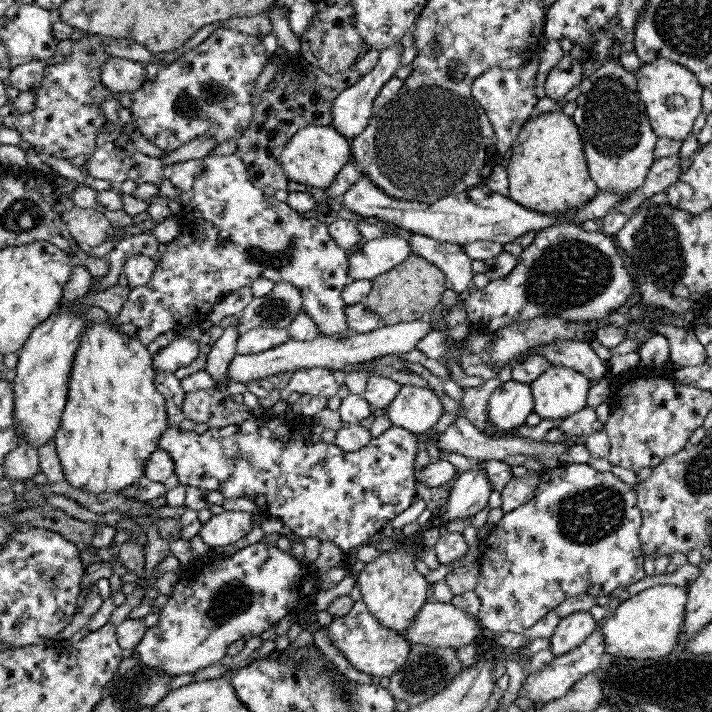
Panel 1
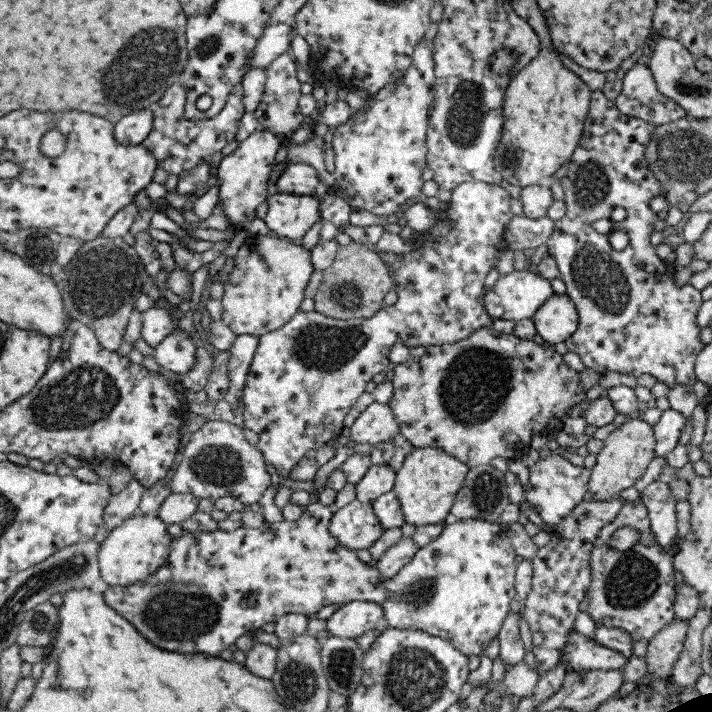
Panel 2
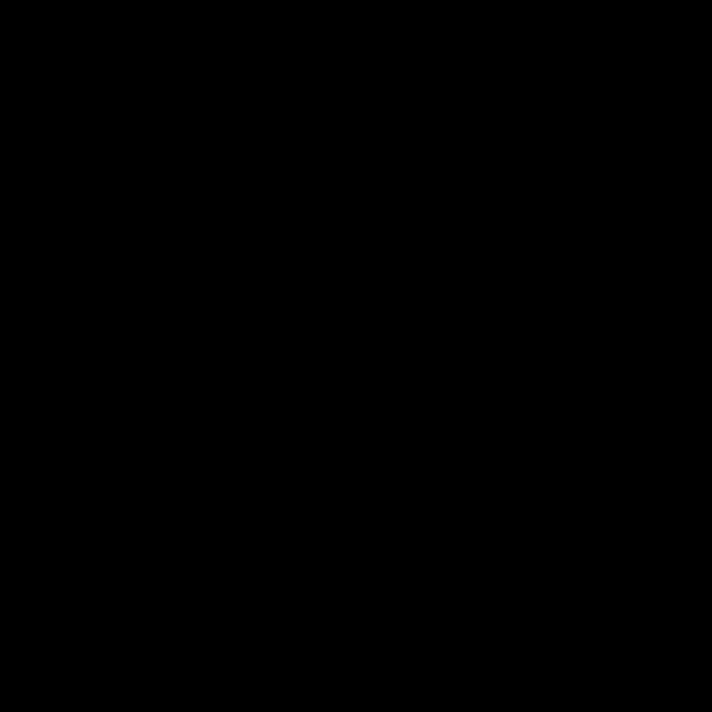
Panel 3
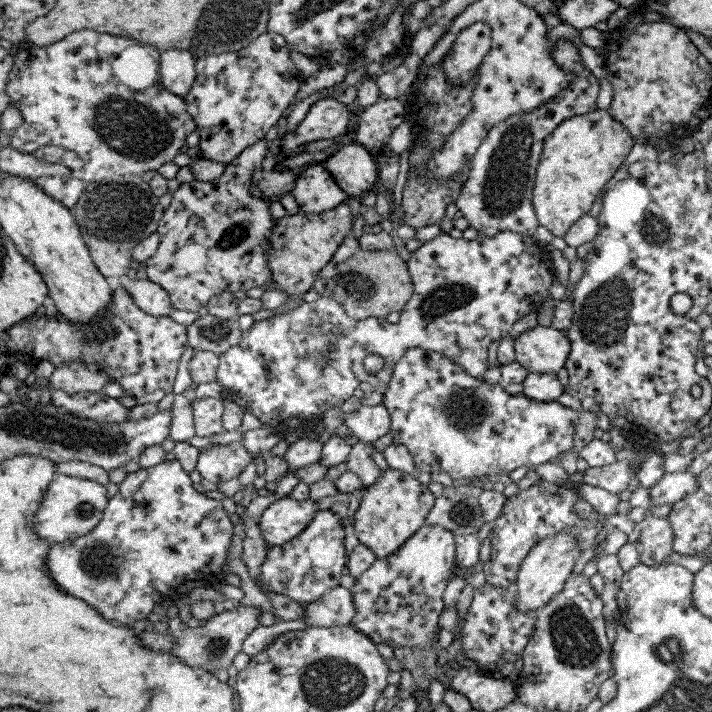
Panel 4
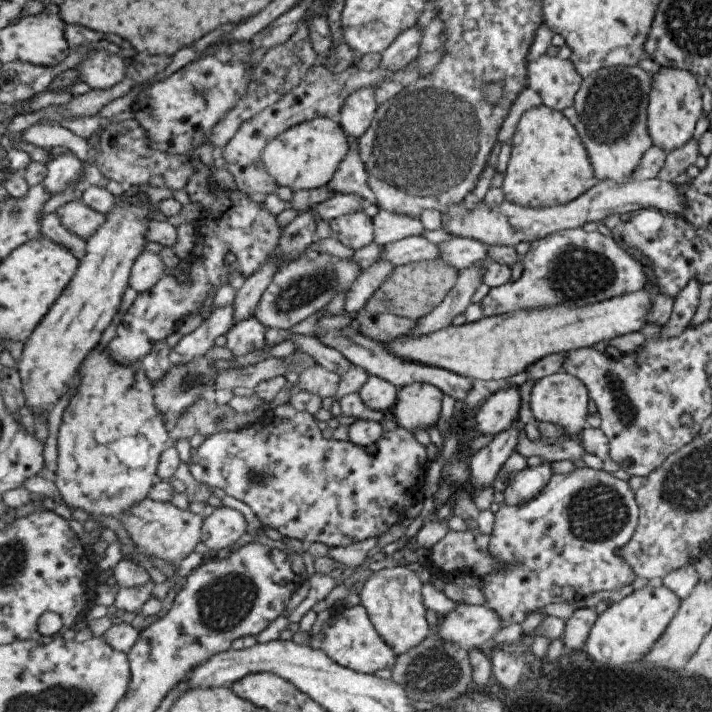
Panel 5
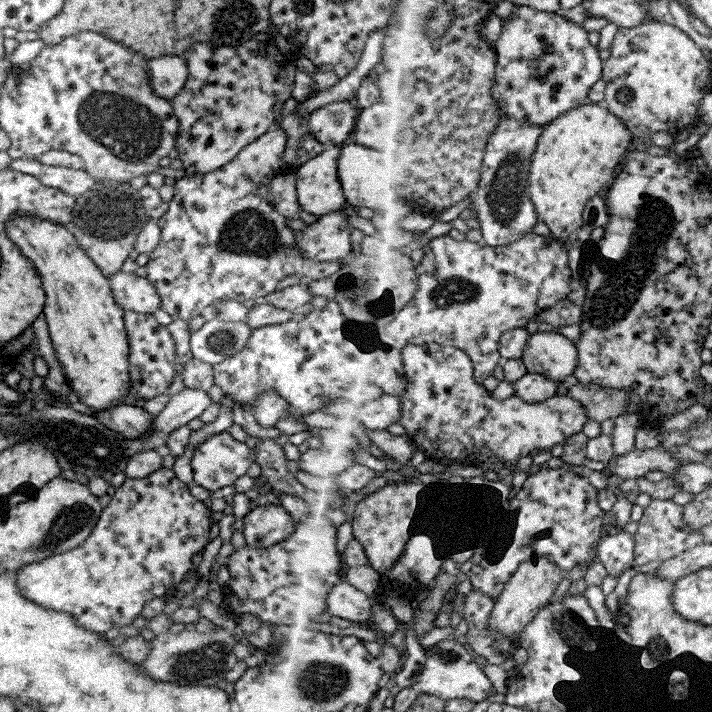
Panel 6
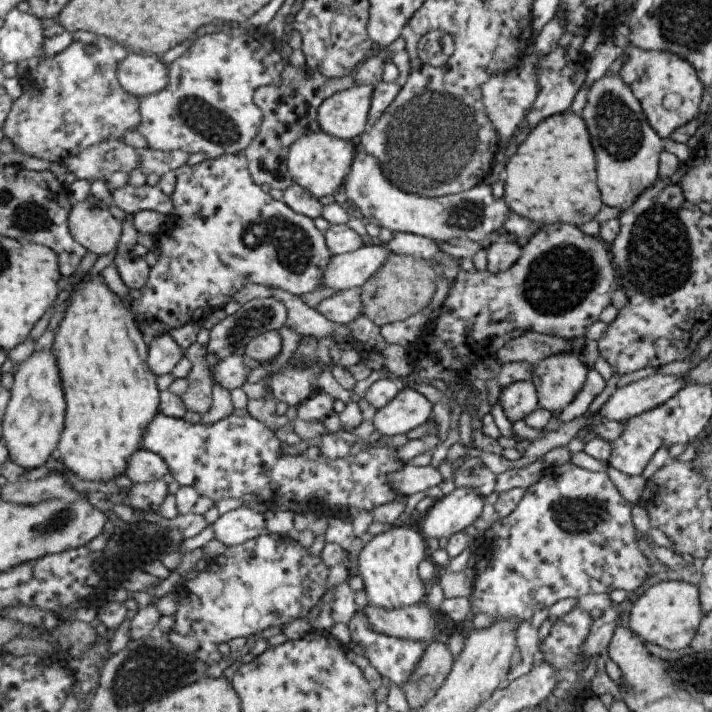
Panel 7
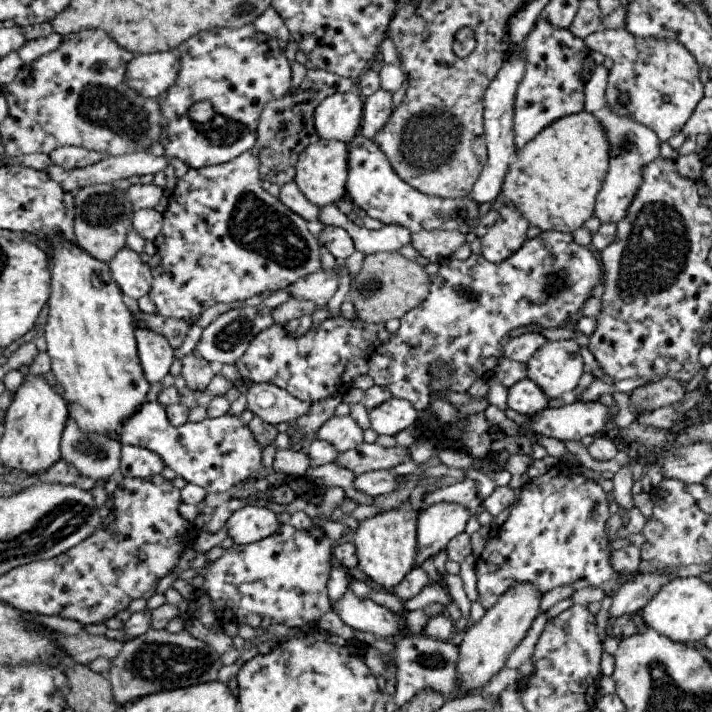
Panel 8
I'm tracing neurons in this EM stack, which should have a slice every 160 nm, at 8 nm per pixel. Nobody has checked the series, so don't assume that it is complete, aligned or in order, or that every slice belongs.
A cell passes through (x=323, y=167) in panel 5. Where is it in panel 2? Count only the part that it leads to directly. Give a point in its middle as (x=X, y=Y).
(x=292, y=216)

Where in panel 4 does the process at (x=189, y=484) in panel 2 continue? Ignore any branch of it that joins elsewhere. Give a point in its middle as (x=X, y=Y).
(x=207, y=413)

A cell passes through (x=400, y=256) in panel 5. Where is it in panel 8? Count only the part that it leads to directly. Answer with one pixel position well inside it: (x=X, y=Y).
(x=319, y=287)

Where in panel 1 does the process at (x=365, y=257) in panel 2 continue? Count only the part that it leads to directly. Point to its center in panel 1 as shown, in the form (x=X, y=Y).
(x=404, y=294)

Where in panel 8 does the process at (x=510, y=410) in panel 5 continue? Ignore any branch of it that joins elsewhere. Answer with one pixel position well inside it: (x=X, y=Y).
(x=524, y=397)

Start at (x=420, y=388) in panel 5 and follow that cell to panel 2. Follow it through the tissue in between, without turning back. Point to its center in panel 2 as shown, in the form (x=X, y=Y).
(x=377, y=425)

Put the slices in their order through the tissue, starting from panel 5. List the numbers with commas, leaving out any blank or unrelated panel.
5, 1, 7, 8, 6, 4, 2

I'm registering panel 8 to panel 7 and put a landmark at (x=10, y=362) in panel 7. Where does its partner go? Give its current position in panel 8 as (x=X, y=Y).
(x=10, y=362)

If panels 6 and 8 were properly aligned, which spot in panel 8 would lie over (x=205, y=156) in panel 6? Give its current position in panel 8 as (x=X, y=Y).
(x=206, y=152)

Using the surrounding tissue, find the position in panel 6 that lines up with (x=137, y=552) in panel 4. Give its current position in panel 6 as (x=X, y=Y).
(x=136, y=556)

